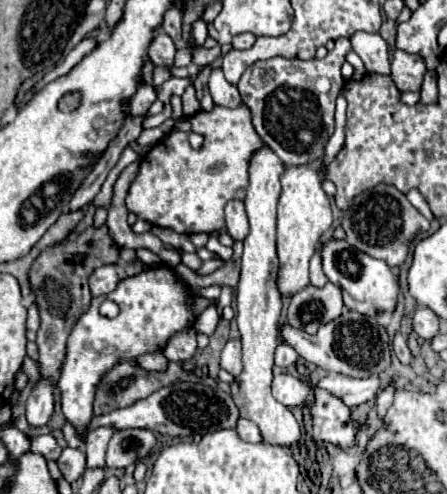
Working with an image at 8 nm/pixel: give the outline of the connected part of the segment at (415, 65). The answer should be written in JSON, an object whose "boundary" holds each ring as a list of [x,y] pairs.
{"boundary":[[[402,50],[394,52],[392,58],[392,80],[402,92],[416,92],[422,86],[426,74],[424,58],[418,54],[408,54]]]}

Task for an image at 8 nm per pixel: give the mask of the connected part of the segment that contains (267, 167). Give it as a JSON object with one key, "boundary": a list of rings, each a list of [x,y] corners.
{"boundary":[[[266,146],[258,150],[250,162],[250,186],[244,198],[246,214],[250,218],[250,234],[244,240],[242,274],[236,286],[236,320],[242,334],[244,370],[232,382],[232,398],[240,410],[240,416],[252,420],[260,428],[266,444],[284,446],[296,454],[300,442],[300,426],[292,412],[286,406],[278,404],[270,392],[274,350],[278,346],[278,322],[282,312],[282,294],[278,292],[280,266],[276,256],[276,204],[280,198],[282,172],[282,160]]]}

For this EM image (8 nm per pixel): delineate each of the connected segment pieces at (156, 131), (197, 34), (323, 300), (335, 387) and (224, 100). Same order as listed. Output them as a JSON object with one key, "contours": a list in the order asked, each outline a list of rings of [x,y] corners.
{"contours":[[[[170,118],[170,120],[166,120],[164,124],[160,124],[160,126],[156,126],[156,128],[144,128],[142,132],[140,132],[140,136],[138,136],[138,144],[140,146],[150,146],[150,144],[156,144],[156,142],[160,142],[168,132],[170,132],[170,128],[174,128],[174,120]]],[[[201,19],[197,20],[192,26],[192,32],[196,44],[203,46],[208,37],[207,24]]],[[[328,282],[322,288],[308,284],[292,296],[286,312],[286,324],[314,334],[322,324],[336,320],[342,314],[342,306],[342,294],[336,284]]],[[[330,372],[318,382],[318,386],[342,398],[342,402],[346,402],[348,406],[360,406],[376,398],[376,392],[380,390],[380,378],[372,376],[364,380],[354,380],[354,378],[346,378],[342,374]]],[[[212,68],[208,88],[210,88],[210,94],[214,98],[214,104],[218,104],[218,106],[236,108],[242,102],[240,94],[238,94],[238,88],[234,84],[226,82],[226,78],[222,74],[222,68]]]]}

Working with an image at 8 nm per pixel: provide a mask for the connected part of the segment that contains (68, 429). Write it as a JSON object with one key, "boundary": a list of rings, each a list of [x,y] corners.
{"boundary":[[[64,424],[62,426],[62,432],[64,432],[64,438],[66,438],[66,444],[70,448],[80,448],[80,438],[78,438],[78,432],[72,428],[72,424]]]}

